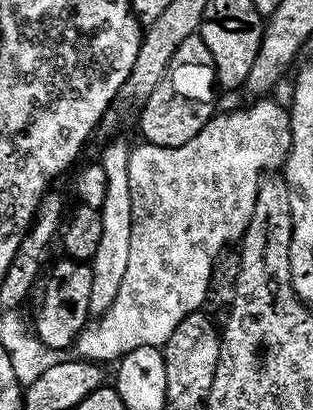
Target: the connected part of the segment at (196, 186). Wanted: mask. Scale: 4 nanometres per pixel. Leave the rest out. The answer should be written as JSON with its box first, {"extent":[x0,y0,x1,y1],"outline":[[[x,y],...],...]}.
{"extent":[78,99,292,363],"outline":[[[260,99],[253,109],[244,109],[241,113],[224,113],[212,118],[201,133],[194,139],[190,139],[190,143],[186,143],[177,149],[167,149],[166,147],[158,147],[157,145],[141,144],[141,149],[133,148],[131,150],[132,158],[130,159],[130,195],[134,203],[134,231],[130,235],[130,263],[126,270],[126,280],[122,282],[122,291],[118,293],[118,299],[114,303],[114,307],[109,313],[103,314],[99,318],[100,326],[89,327],[79,339],[78,350],[79,356],[85,361],[95,361],[97,363],[113,363],[119,362],[126,355],[130,355],[130,351],[138,351],[142,347],[150,347],[151,349],[160,349],[168,344],[168,341],[174,335],[174,331],[178,331],[178,327],[186,318],[195,313],[201,312],[208,305],[208,288],[212,282],[212,272],[216,267],[217,261],[229,252],[230,247],[235,243],[243,242],[246,231],[250,227],[250,223],[254,219],[254,211],[258,203],[258,193],[260,185],[264,182],[266,175],[273,171],[280,171],[287,166],[288,156],[292,151],[292,115],[287,108],[284,109],[276,101],[268,101],[272,99]]]}

